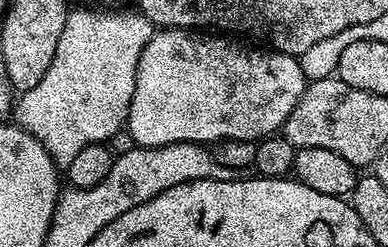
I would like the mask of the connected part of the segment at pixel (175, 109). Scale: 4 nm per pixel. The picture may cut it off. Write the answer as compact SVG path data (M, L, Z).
M186 28L153 31L150 42L146 42L138 58L134 98L130 98L126 131L132 136L135 147L161 148L171 144L213 146L222 140L259 142L283 129L286 118L290 118L290 110L294 110L306 87L299 59L260 46L247 48L239 42L244 43L224 34L201 34Z

